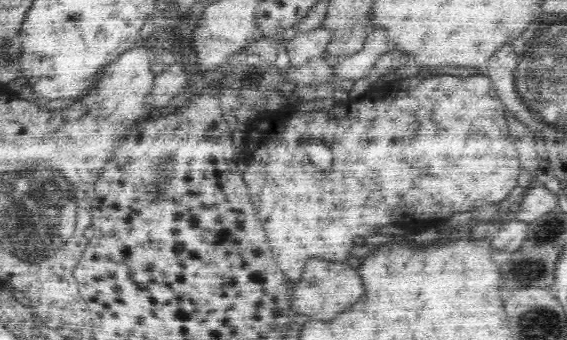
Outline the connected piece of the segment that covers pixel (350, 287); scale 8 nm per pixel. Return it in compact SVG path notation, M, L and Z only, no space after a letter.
M310 258L304 264L298 284L291 284L291 308L293 314L306 315L314 320L332 320L336 314L348 310L364 296L364 286L358 272L348 264Z

